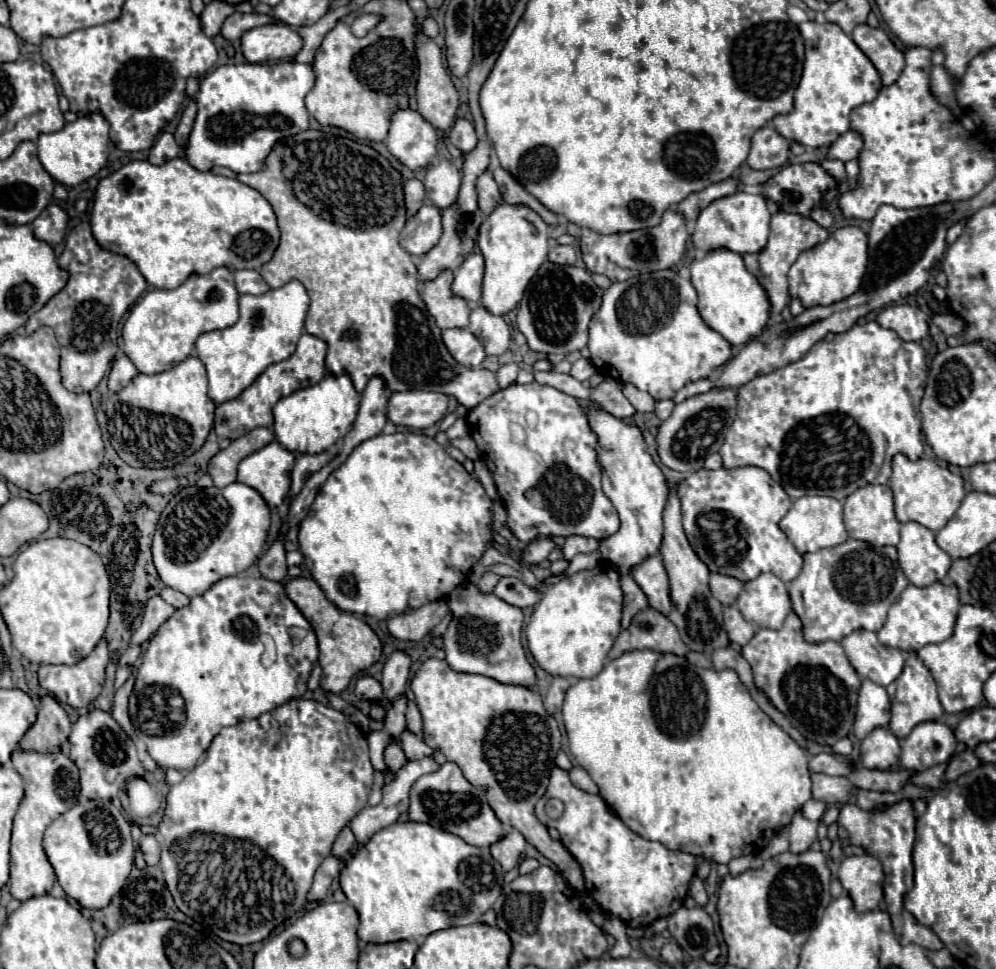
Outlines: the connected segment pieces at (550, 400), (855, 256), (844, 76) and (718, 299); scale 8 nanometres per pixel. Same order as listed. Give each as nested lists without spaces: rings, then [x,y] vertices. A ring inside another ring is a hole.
[[[538,382],[510,384],[472,408],[466,422],[470,426],[470,436],[478,446],[480,460],[492,472],[500,500],[506,506],[506,526],[518,540],[532,542],[536,538],[566,538],[574,534],[604,540],[620,528],[618,514],[600,488],[600,464],[594,450],[596,436],[576,398]]]
[[[856,226],[840,228],[834,232],[834,236],[830,234],[826,242],[818,244],[808,252],[802,252],[802,256],[798,256],[798,260],[792,264],[788,272],[790,296],[800,298],[804,308],[830,306],[834,302],[840,302],[860,288],[862,276],[866,272],[866,262],[868,262],[866,234]]]
[[[804,22],[798,26],[800,34],[804,38],[804,46],[806,46],[806,62],[804,62],[804,74],[802,80],[796,88],[794,94],[794,110],[782,116],[776,116],[772,120],[774,128],[788,140],[800,142],[802,146],[830,146],[832,142],[836,142],[838,136],[842,136],[846,130],[850,130],[850,112],[864,102],[874,100],[874,96],[878,96],[880,88],[882,88],[882,80],[878,70],[874,68],[874,64],[868,60],[868,56],[856,46],[856,42],[842,32],[842,28],[838,24],[832,22]]]
[[[726,248],[712,250],[704,258],[694,260],[690,264],[690,272],[692,284],[698,292],[698,312],[712,330],[722,334],[728,342],[740,344],[746,344],[750,338],[756,338],[764,332],[770,318],[770,300],[758,280],[746,272],[740,254]]]

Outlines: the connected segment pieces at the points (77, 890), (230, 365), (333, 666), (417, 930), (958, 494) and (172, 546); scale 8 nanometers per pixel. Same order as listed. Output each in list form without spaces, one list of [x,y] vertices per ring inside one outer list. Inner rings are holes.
[[[80,800],[44,832],[44,850],[64,892],[82,908],[106,908],[134,866],[130,824],[110,800]]]
[[[292,280],[276,290],[268,290],[260,296],[240,296],[238,322],[226,330],[206,332],[196,340],[196,354],[208,370],[208,396],[216,404],[228,402],[248,388],[270,364],[292,356],[304,333],[308,304],[306,288],[298,280]]]
[[[292,578],[290,582],[286,582],[286,594],[298,606],[298,610],[306,616],[306,620],[312,624],[312,628],[318,636],[318,646],[320,646],[318,662],[322,666],[322,680],[320,680],[322,690],[340,694],[342,690],[348,688],[348,684],[356,672],[368,670],[374,662],[380,660],[382,644],[380,644],[380,638],[374,634],[374,630],[358,616],[338,610],[324,596],[324,592],[320,590],[320,586],[314,580]]]
[[[408,820],[382,828],[366,844],[362,844],[352,862],[348,862],[340,872],[340,886],[360,916],[360,940],[372,944],[398,940],[420,942],[436,930],[474,924],[500,896],[502,876],[500,864],[490,856],[488,850],[470,846],[460,836],[454,836],[446,830]]]
[[[896,454],[892,460],[892,476],[888,486],[894,492],[894,510],[900,522],[918,522],[930,530],[940,530],[960,508],[966,490],[960,474],[952,474],[948,468],[938,466],[934,460],[920,458],[916,462],[908,460],[904,454]]]
[[[232,482],[226,488],[186,486],[160,514],[152,554],[160,580],[188,598],[206,592],[214,582],[248,570],[262,554],[270,510],[250,486]]]

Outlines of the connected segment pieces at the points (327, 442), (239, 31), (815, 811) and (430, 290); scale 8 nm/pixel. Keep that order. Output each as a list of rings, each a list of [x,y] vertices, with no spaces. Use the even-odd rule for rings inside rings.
[[[324,376],[318,384],[296,390],[294,394],[278,400],[274,406],[274,436],[292,454],[320,454],[330,450],[340,438],[348,434],[356,420],[360,394],[354,390],[352,380],[342,376]]]
[[[234,12],[232,16],[228,16],[222,24],[222,38],[232,42],[232,40],[238,40],[246,30],[250,28],[256,28],[258,24],[270,24],[270,22],[278,22],[276,18],[272,16],[260,16],[260,14],[240,14],[240,12]]]
[[[808,800],[804,806],[802,806],[802,814],[808,818],[808,820],[814,820],[814,822],[820,822],[822,820],[822,814],[824,814],[824,802],[822,800]]]
[[[442,270],[434,280],[424,282],[422,300],[430,316],[436,320],[436,324],[442,330],[444,328],[466,328],[470,304],[462,298],[456,298],[450,292],[450,284],[452,284],[452,270]]]

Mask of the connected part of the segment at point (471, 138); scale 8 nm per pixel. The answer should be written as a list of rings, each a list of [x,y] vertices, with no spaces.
[[[458,118],[454,122],[454,126],[450,128],[448,132],[452,144],[456,148],[460,148],[462,152],[470,152],[474,146],[476,146],[476,132],[474,132],[474,126],[472,122],[468,122],[466,118]]]

